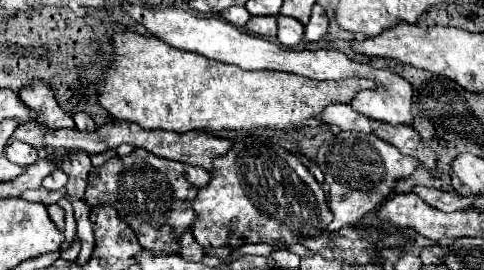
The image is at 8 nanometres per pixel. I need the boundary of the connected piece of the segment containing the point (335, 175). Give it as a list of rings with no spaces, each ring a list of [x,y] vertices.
[[[341,131],[331,141],[325,141],[321,145],[317,165],[325,173],[325,181],[321,187],[333,213],[333,223],[327,225],[327,231],[339,231],[343,225],[355,225],[365,213],[373,211],[377,203],[393,193],[395,183],[401,177],[409,177],[415,171],[419,161],[415,157],[403,155],[397,147],[385,143],[375,135]]]

